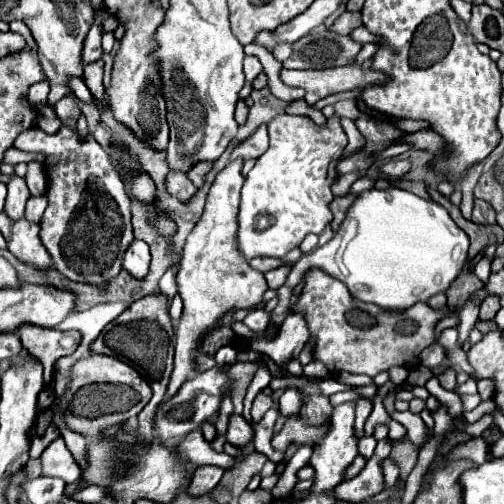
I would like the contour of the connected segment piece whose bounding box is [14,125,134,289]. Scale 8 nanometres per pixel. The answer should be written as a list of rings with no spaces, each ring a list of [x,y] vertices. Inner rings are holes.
[[[66,125],[56,133],[22,131],[14,147],[46,155],[48,207],[40,221],[40,239],[50,253],[54,267],[68,279],[102,287],[122,271],[122,257],[134,241],[130,225],[130,199],[124,183],[114,171],[106,149],[92,135],[82,143],[78,133]]]

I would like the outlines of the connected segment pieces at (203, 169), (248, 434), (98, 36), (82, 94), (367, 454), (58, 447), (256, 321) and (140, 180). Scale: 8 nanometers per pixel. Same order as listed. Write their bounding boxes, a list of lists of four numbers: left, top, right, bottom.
[[188,161,212,189],[226,415,254,447],[84,21,102,63],[69,77,92,104],[358,435,376,461],[42,437,82,485],[244,307,270,331],[132,173,154,201]]

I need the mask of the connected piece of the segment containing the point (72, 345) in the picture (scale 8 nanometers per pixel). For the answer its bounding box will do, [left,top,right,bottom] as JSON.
[20,327,82,385]

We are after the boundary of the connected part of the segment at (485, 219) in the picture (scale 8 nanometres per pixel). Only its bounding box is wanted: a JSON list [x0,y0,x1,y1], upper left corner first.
[472,199,496,225]

